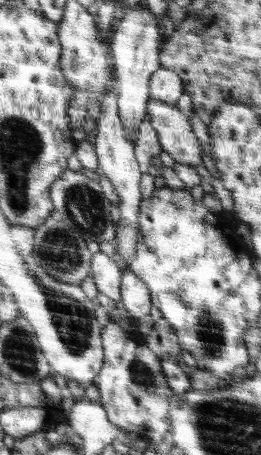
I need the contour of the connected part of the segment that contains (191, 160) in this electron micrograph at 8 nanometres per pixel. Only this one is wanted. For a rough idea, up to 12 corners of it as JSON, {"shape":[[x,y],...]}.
{"shape":[[153,97],[149,123],[162,150],[191,168],[200,141],[181,110]]}

